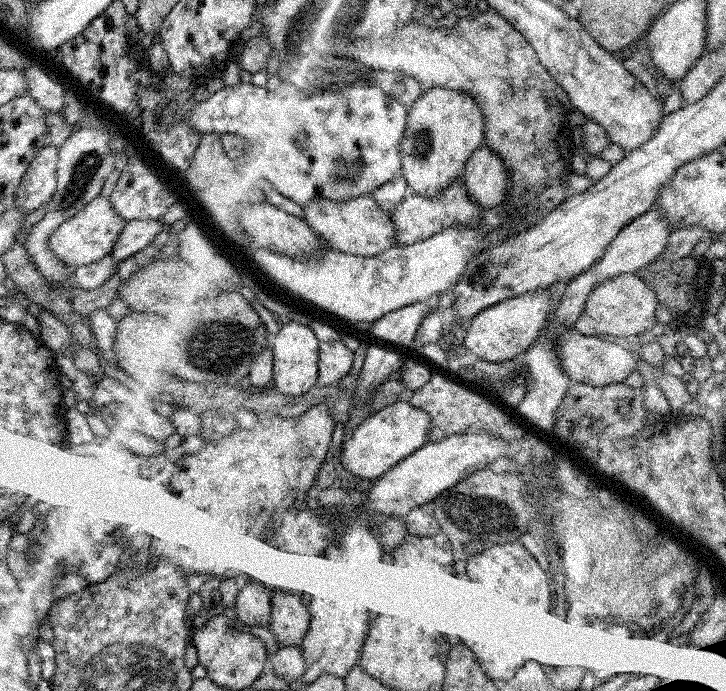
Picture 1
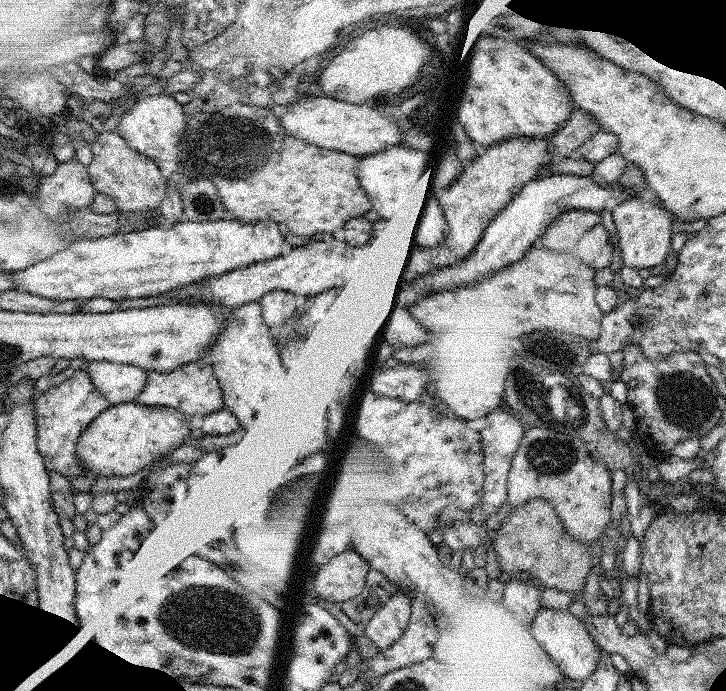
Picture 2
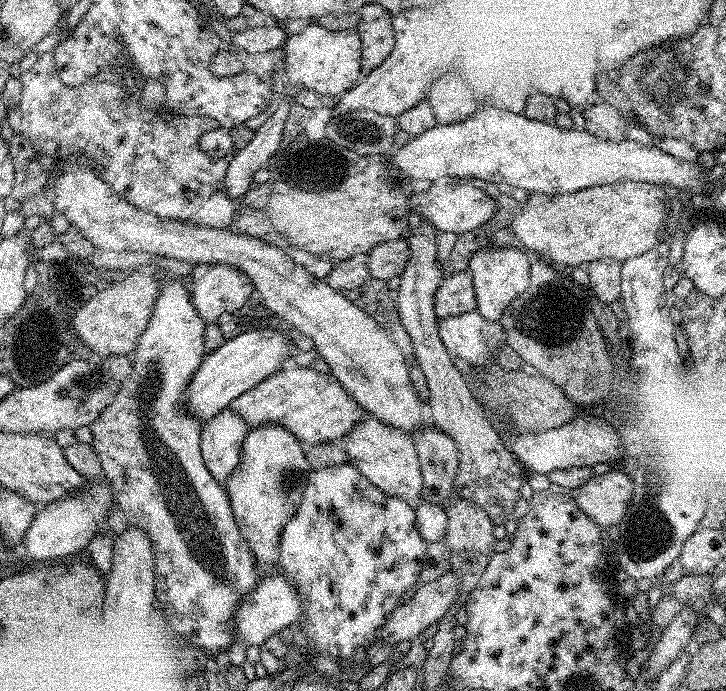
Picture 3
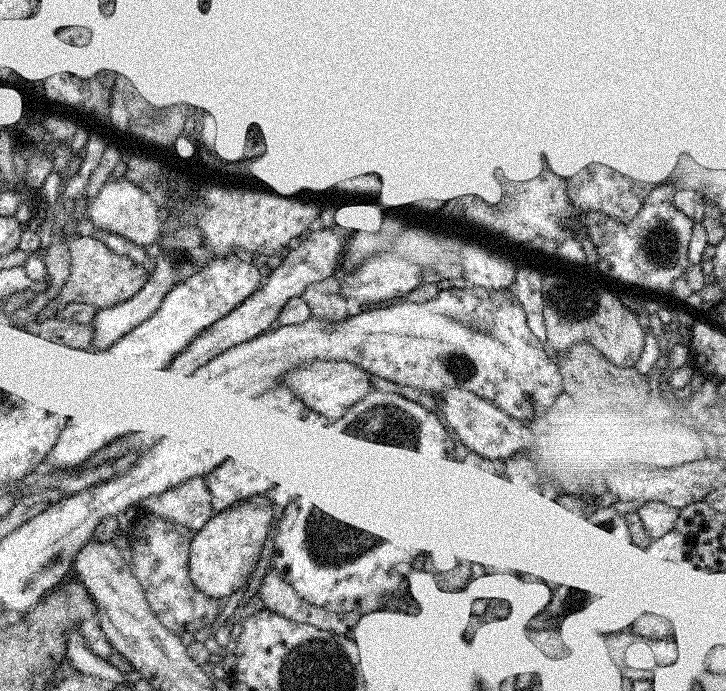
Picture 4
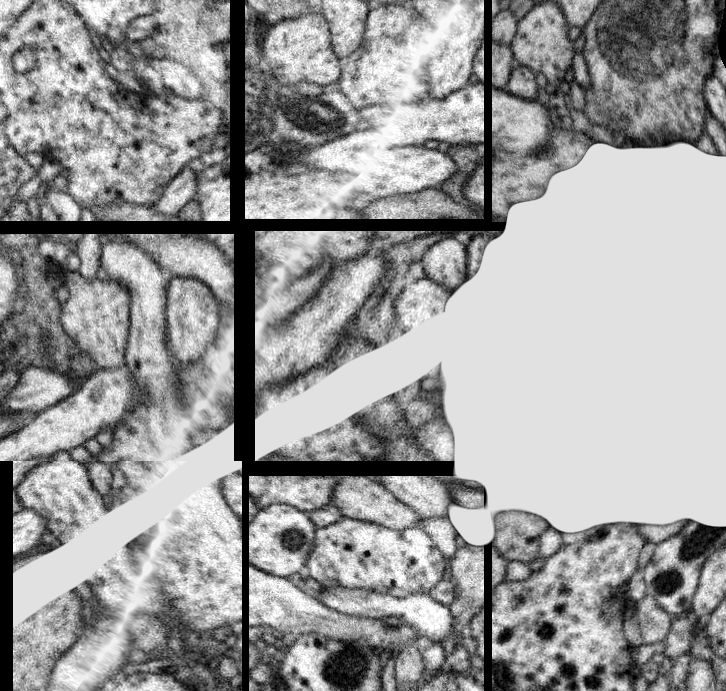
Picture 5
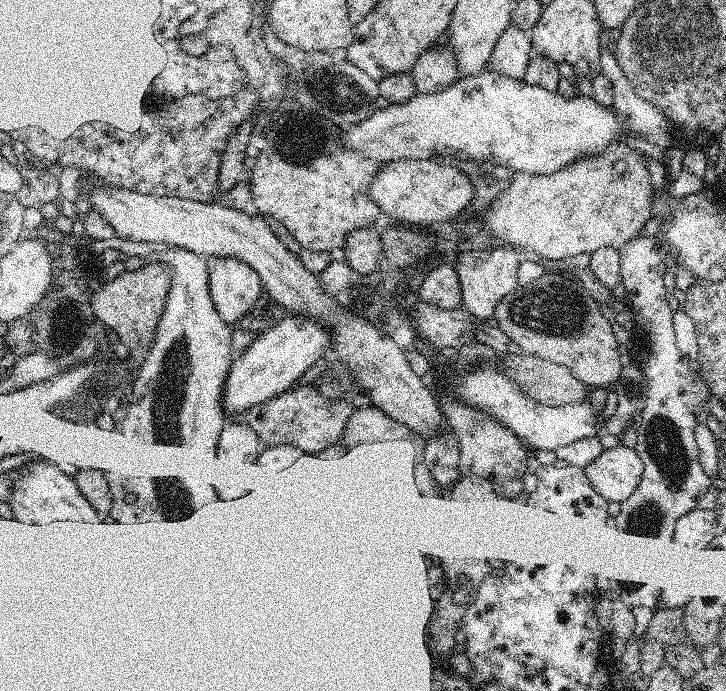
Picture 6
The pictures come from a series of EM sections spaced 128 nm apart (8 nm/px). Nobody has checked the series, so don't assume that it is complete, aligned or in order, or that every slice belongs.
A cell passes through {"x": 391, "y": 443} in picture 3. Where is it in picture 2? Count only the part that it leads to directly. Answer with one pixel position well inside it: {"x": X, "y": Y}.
{"x": 246, "y": 356}

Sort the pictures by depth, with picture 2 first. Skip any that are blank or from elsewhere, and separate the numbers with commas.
2, 4, 1, 5, 6, 3

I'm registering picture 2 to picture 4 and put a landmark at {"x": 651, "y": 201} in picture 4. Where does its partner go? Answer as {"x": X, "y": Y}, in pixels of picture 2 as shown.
{"x": 692, "y": 366}

